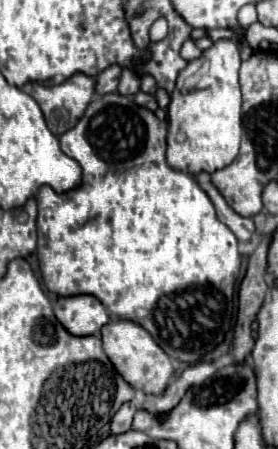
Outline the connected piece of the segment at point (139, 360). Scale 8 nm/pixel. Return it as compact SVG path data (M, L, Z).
M112 320L100 330L100 336L106 356L130 386L136 384L136 388L142 388L146 394L160 394L168 386L174 376L174 366L168 354L152 340L150 332L144 330L140 324L132 320Z

